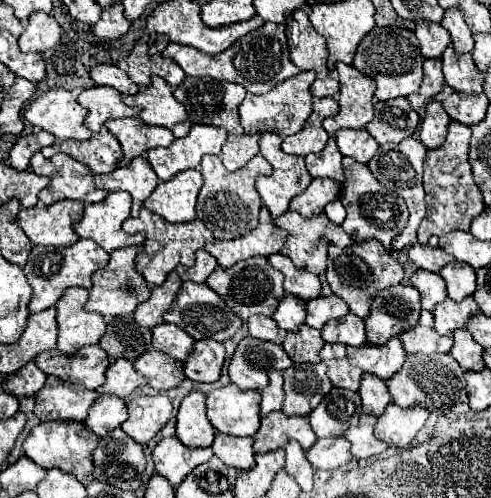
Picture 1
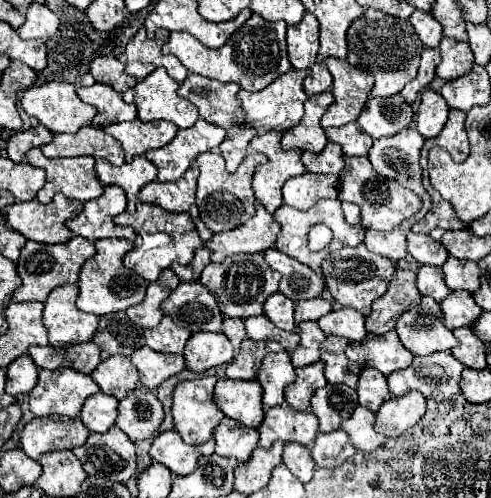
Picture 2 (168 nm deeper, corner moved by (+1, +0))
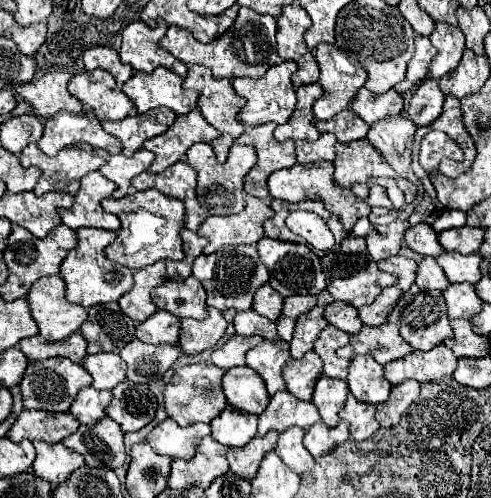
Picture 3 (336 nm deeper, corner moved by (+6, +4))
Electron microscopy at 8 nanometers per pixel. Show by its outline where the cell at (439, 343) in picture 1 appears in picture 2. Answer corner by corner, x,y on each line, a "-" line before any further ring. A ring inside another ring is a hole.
422,297
422,303
412,311
406,311
398,323
396,333
402,345
414,355
430,355
436,351
448,351
458,345
458,339
442,323
440,305

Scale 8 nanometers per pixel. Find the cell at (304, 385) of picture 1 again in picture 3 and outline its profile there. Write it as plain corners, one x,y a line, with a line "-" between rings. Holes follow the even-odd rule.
315,351
305,353
305,357
299,361
289,359
287,365
283,367
283,379
287,383
287,391
293,393
297,399
311,401
321,371
323,371
323,363

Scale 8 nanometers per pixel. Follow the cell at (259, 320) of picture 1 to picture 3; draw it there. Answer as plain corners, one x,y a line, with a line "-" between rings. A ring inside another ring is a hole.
247,309
245,313
237,313
235,319
233,319
233,325
235,325
235,331
239,335
245,335
245,337
251,337
251,335
259,335
263,337
265,341
275,341
277,339
277,329
275,329
275,323
269,321
269,319
263,319
257,311
253,309

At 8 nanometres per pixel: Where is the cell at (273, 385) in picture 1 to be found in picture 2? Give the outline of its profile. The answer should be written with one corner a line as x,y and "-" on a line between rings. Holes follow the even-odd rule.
288,353
266,355
258,371
258,383
264,389
262,397
264,411
284,403
284,387
290,385
292,381
294,381
294,367
290,363
290,355

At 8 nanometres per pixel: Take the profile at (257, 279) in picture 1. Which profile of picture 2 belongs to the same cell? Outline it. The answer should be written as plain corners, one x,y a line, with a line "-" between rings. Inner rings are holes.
254,253
254,255
230,255
222,263
210,263
202,271
200,281
218,299
224,315
248,319
264,313
262,309
264,301
278,291
280,275
264,261
262,253

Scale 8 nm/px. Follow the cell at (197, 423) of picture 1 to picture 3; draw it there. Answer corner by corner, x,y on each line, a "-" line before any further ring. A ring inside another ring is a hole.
193,363
177,369
169,385
165,387
167,415
175,419
181,427
193,425
193,423
211,423
211,419
215,419
227,407
227,397
221,387
223,375
225,371
215,367
213,363

